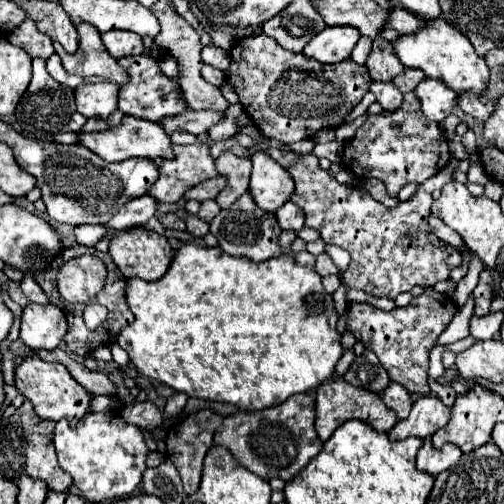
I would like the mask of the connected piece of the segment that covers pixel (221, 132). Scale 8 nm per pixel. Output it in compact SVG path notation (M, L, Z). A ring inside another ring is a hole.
M230 105L230 113L226 115L226 119L222 119L220 123L214 123L210 129L208 129L208 137L212 141L224 141L224 139L230 139L236 135L238 127L234 125L234 117L242 111L242 105Z

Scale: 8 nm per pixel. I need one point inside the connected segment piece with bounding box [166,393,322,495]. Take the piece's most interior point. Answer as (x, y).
(276, 442)

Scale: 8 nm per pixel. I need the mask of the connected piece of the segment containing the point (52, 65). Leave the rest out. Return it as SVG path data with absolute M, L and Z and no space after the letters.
M56 53L48 59L48 73L50 73L58 83L68 85L68 87L76 87L76 85L80 85L80 83L82 83L82 79L80 79L80 77L74 77L74 75L66 73L66 69L62 67L60 57L58 57Z

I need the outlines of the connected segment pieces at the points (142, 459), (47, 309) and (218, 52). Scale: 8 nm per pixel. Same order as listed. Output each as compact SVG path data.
M88 411L74 427L70 427L70 423L66 419L58 421L56 429L54 429L54 447L58 453L60 467L74 479L74 485L82 491L82 495L94 503L102 503L102 501L110 501L110 499L118 499L118 497L128 497L140 485L142 473L146 471L148 447L144 443L144 435L142 435L140 427L126 423L116 413Z
M28 303L20 323L20 339L30 349L54 349L68 331L66 315L60 307Z
M206 45L206 47L202 49L202 61L208 63L208 65L218 67L218 69L222 69L222 71L226 71L228 65L230 65L230 53L228 53L226 49L216 47L216 45Z

